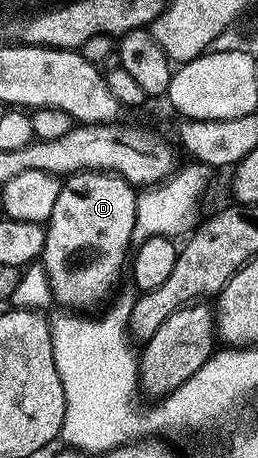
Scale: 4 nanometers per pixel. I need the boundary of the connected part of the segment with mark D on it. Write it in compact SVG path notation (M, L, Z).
M73 172L62 181L57 202L53 202L53 214L45 224L45 246L41 257L41 267L56 305L67 310L95 310L91 308L106 305L112 299L111 291L118 286L119 275L122 272L124 275L133 244L136 195L136 189L118 172Z

